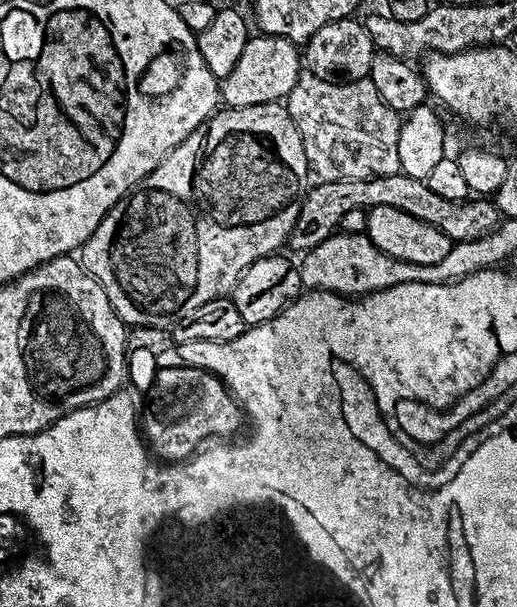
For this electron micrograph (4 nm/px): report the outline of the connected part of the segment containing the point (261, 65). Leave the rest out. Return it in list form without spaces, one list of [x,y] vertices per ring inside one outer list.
[[[249,36],[242,59],[238,59],[234,71],[219,82],[221,102],[229,109],[254,107],[271,101],[283,102],[294,83],[298,83],[301,72],[302,53],[297,42],[285,37]]]

